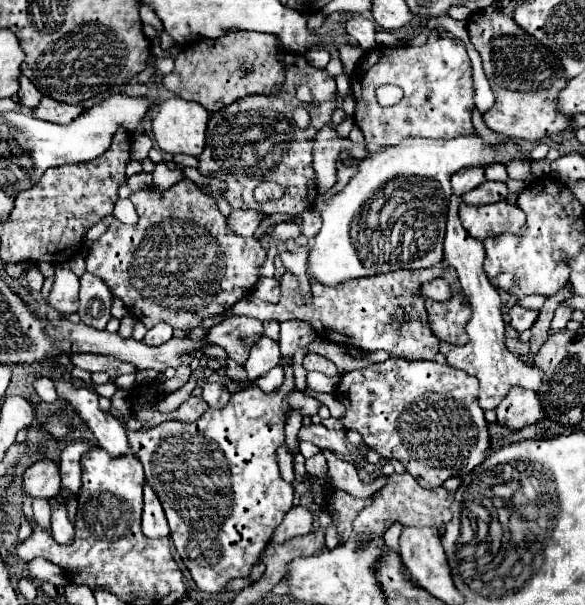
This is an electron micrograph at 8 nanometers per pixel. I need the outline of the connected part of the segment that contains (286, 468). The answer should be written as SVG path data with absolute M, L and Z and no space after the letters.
M285 445L279 449L279 469L281 469L281 475L283 475L283 479L287 483L293 483L295 481L295 475L293 475L293 457L287 451Z

